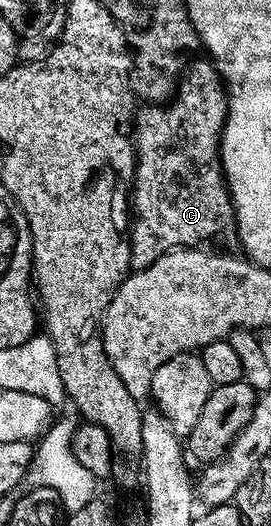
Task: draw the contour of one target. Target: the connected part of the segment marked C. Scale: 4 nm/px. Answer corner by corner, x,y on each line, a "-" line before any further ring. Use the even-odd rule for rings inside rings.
195,60
179,80
177,92
165,103
146,103
134,114
134,184
132,186
132,224
130,226
130,264
143,269
172,249
198,247
218,240
222,247
238,245
238,224
226,176
222,174
220,146
226,122
226,85
213,61

